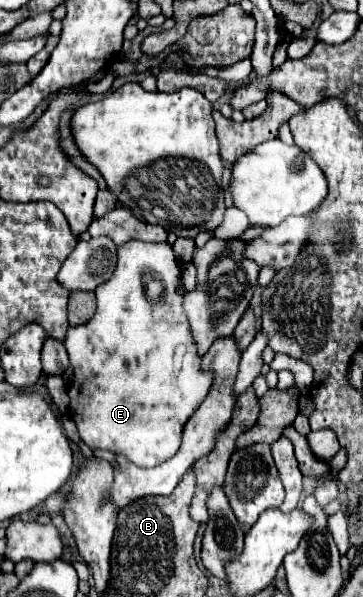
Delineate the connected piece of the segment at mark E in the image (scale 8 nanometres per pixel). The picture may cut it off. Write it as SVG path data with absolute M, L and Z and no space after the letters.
M128 241L124 245L118 247L118 265L116 271L112 273L112 277L100 285L100 289L96 289L96 299L98 299L98 307L94 317L84 323L84 325L76 325L72 329L68 329L64 345L70 357L70 365L74 369L72 381L68 385L68 395L70 395L70 415L76 421L76 427L80 431L82 441L90 447L90 449L100 449L100 451L112 451L116 457L124 457L130 463L138 465L138 467L156 467L164 461L168 461L170 457L176 455L176 451L180 449L182 443L182 429L184 423L188 421L188 417L196 411L196 407L204 401L204 397L210 391L210 385L214 381L214 373L212 371L204 371L202 369L202 357L198 355L198 347L196 341L192 337L190 331L190 323L188 317L184 313L184 295L186 289L182 285L182 269L178 265L178 259L172 251L172 247L168 243L146 243L146 241Z

